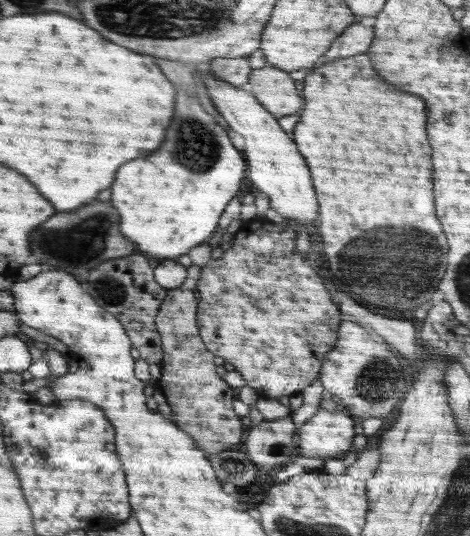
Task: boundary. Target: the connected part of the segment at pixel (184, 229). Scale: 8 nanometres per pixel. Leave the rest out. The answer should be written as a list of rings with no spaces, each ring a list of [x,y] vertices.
[[[178,89],[178,117],[174,117],[174,125],[170,125],[166,145],[150,157],[138,157],[138,161],[128,161],[122,165],[122,173],[118,173],[114,189],[110,189],[114,207],[122,213],[122,233],[138,243],[136,252],[142,252],[144,256],[162,261],[177,260],[181,255],[188,254],[216,229],[224,207],[234,199],[238,187],[242,185],[246,163],[242,153],[230,143],[224,127],[220,127],[214,117],[202,109],[197,96]]]

